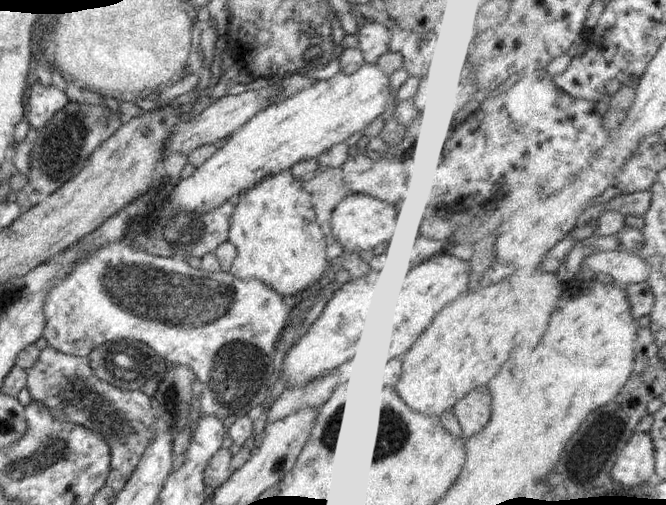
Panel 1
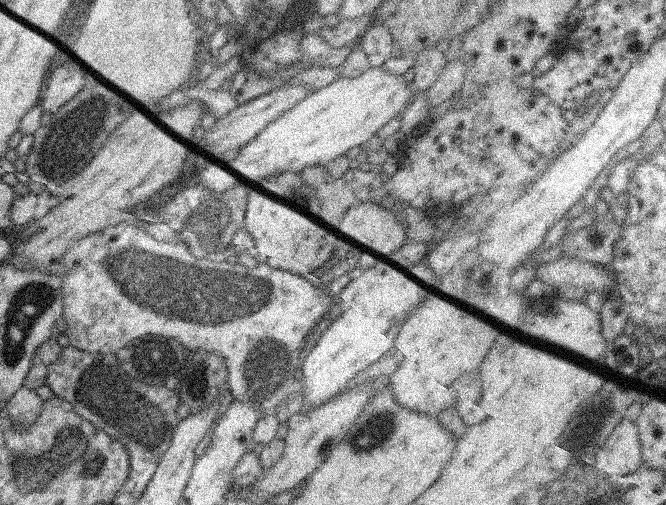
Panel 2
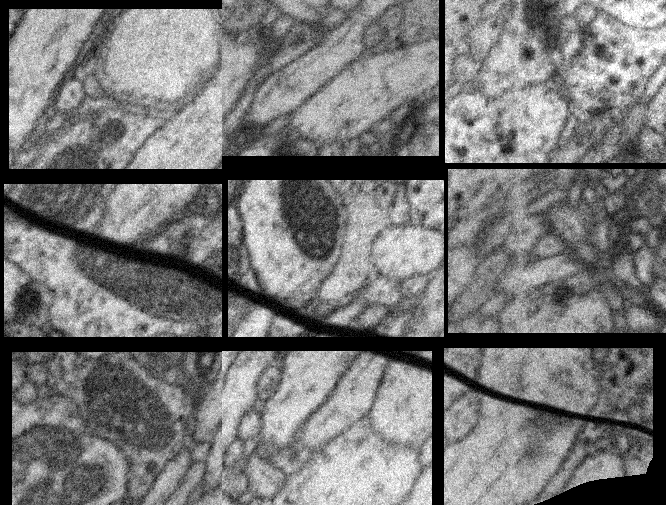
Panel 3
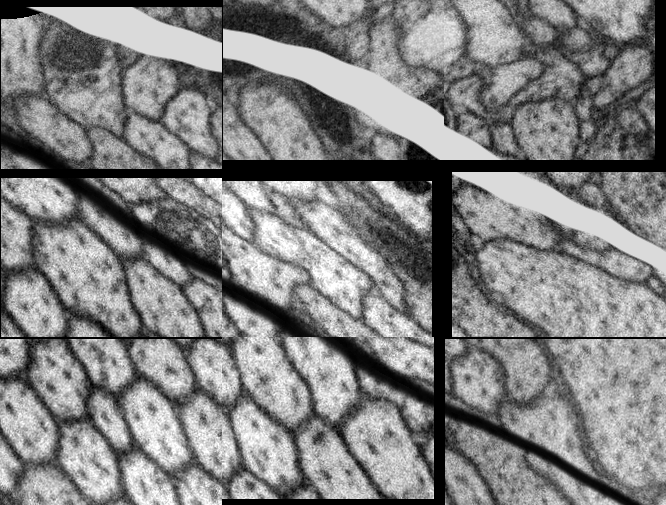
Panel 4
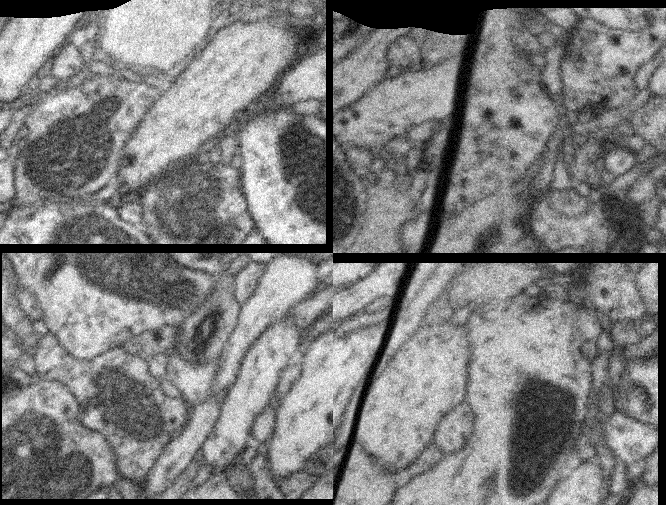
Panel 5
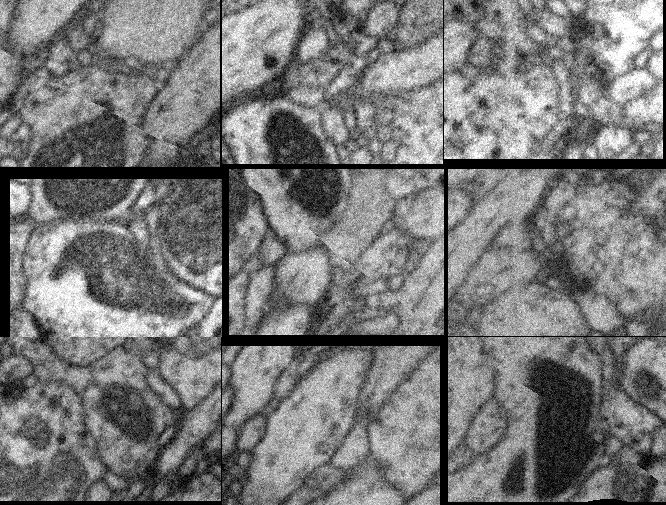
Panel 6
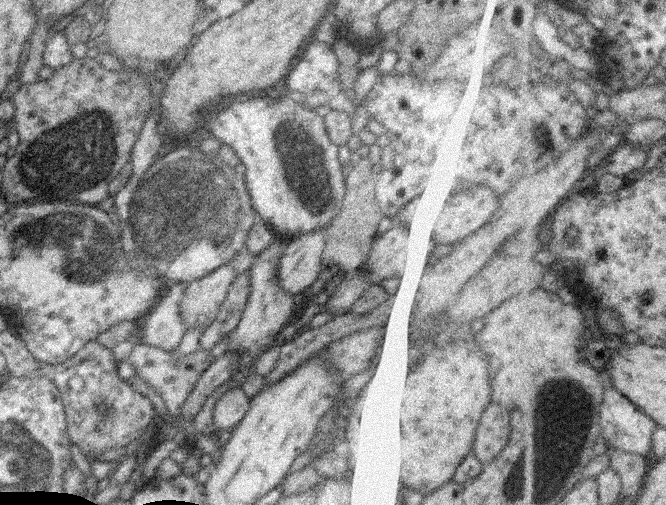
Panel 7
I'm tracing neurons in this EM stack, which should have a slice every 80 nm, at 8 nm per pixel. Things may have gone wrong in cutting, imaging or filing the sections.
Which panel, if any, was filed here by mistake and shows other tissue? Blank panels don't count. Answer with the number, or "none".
4

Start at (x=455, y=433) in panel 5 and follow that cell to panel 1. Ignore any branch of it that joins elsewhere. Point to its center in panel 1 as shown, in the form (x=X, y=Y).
(x=474, y=412)

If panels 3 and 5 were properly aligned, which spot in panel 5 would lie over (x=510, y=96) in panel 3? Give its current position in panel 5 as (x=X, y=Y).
(x=494, y=96)

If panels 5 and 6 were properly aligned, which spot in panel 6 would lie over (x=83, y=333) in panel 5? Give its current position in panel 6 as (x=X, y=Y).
(x=80, y=337)

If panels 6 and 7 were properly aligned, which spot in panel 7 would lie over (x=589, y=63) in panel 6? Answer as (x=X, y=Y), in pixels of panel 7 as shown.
(x=604, y=78)

